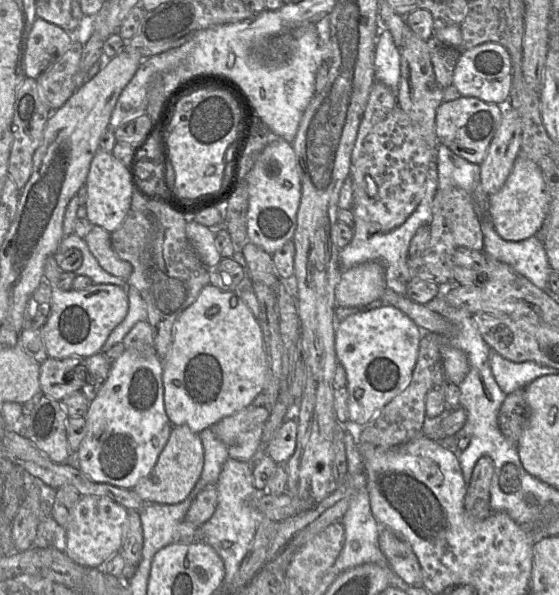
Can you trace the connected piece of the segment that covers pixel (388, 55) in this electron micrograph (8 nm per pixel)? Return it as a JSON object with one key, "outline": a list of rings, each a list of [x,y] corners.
{"outline":[[[382,27],[375,49],[375,78],[393,91],[397,91],[400,80],[400,50],[391,33]]]}

